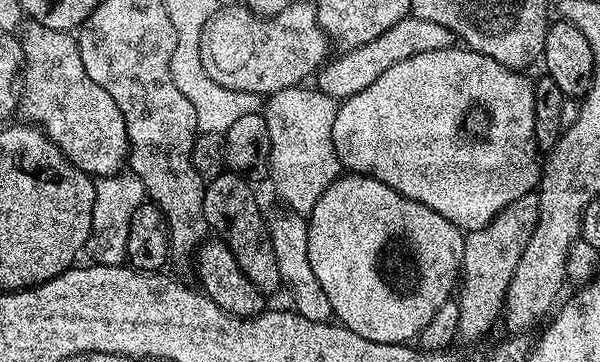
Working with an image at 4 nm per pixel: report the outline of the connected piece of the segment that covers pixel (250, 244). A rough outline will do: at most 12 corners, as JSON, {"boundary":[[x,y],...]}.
{"boundary":[[242,175],[208,179],[205,222],[243,276],[280,291],[267,218]]}

